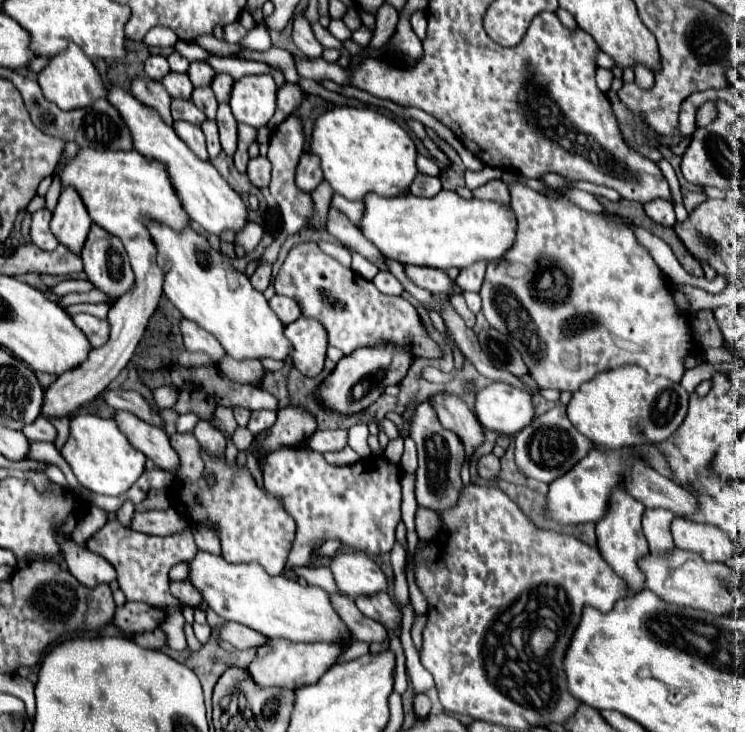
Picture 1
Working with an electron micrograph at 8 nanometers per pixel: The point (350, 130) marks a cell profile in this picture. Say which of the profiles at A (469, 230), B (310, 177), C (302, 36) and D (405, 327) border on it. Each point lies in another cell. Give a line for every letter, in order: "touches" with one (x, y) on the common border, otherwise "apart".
A: touches (383, 196)
B: touches (318, 162)
C: apart
D: apart

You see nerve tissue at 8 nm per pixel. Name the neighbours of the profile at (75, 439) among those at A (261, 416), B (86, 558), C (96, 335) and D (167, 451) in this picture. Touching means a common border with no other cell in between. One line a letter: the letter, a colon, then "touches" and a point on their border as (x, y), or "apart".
A: apart
B: apart
C: apart
D: touches (127, 438)

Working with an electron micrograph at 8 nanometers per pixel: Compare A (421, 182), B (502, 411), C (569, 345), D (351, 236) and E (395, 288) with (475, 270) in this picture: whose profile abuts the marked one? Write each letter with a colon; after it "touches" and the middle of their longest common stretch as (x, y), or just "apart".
A: apart
B: apart
C: touches (483, 277)
D: apart
E: apart

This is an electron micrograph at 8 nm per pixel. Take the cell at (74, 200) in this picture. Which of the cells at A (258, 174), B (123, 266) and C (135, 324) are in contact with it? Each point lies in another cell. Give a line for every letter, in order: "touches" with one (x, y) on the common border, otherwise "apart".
A: apart
B: touches (85, 239)
C: touches (81, 200)

